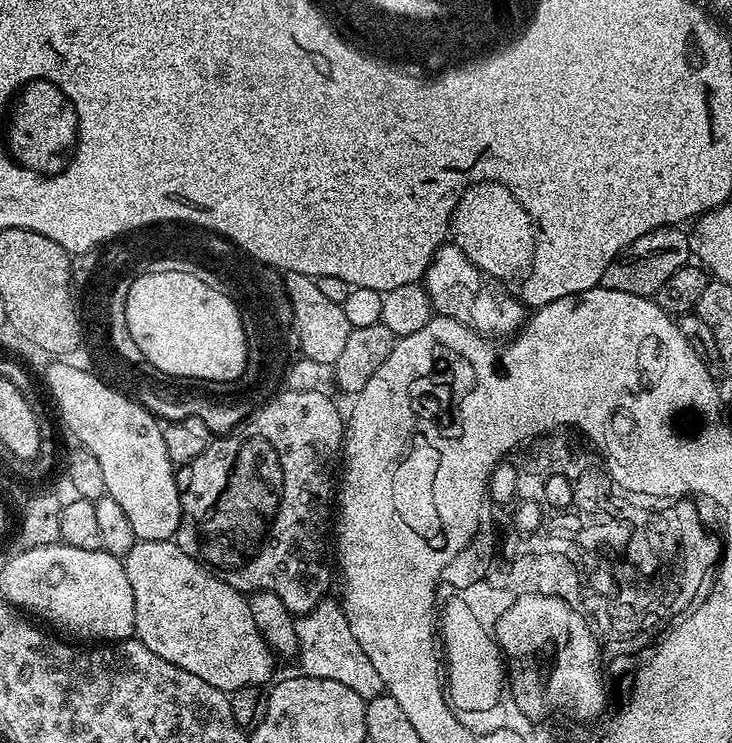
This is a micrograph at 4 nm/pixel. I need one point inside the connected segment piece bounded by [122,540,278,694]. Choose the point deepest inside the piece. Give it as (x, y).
(185, 614)

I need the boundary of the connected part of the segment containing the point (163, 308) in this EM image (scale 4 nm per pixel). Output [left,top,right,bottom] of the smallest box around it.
[126,266,247,381]

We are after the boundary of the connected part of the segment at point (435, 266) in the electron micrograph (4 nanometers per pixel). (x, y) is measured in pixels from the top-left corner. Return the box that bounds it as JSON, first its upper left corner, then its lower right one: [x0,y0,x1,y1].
[422,244,525,340]

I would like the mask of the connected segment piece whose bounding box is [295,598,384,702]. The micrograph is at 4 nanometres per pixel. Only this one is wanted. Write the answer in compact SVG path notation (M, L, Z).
M332 598L321 600L318 606L306 616L296 616L296 634L298 636L299 671L310 678L330 678L330 682L339 682L354 690L365 702L374 699L384 692L382 678L378 678L378 670L374 670L374 662L366 658L366 650L358 646L358 638L354 638L354 630L346 620L344 608L340 602Z

